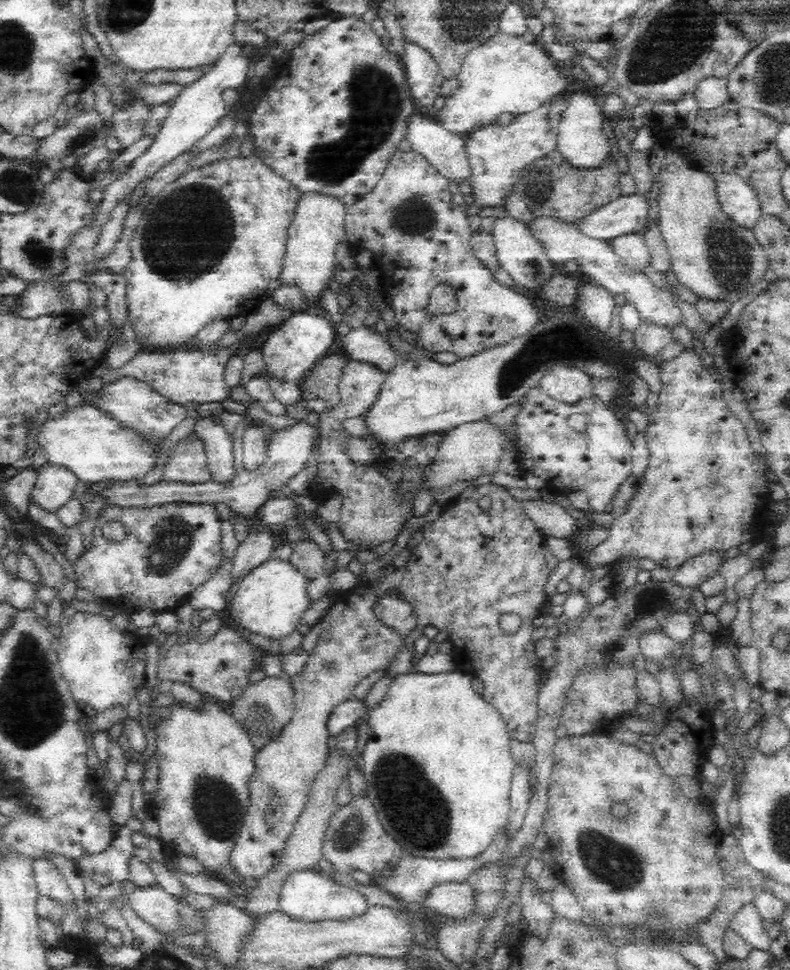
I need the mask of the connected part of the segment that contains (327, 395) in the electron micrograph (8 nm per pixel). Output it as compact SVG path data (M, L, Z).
M330 355L324 359L318 360L314 367L311 368L307 375L302 375L298 380L298 386L301 391L302 406L307 408L307 414L312 414L312 412L317 412L318 414L324 414L328 410L333 409L339 401L339 394L337 392L337 384L339 381L339 376L341 374L342 368L348 361L340 355Z

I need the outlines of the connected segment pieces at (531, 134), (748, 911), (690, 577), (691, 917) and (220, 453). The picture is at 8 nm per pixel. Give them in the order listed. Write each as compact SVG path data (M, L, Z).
M550 100L544 103L538 110L519 114L510 124L502 126L496 122L490 122L483 126L476 126L476 130L466 133L467 151L473 168L475 183L475 204L496 204L503 202L502 190L506 184L513 184L514 178L522 166L526 166L530 160L542 156L542 152L548 152L554 148L557 141L550 135L546 128L546 108Z
M752 900L742 904L738 913L731 920L730 927L753 948L769 951L772 940L768 935L768 924L769 922L760 915L760 909Z
M705 552L675 567L670 580L694 587L701 584L706 576L718 572L721 564L721 552Z
M600 729L595 733L578 733L569 732L562 738L556 738L552 744L552 767L550 768L550 777L546 788L546 811L543 817L543 829L549 837L548 848L554 857L554 869L559 875L560 884L566 885L570 889L572 896L581 905L584 910L584 919L591 927L604 930L616 938L620 944L632 943L642 944L646 947L658 947L661 949L680 950L686 944L698 943L700 940L701 928L705 926L721 902L723 886L725 883L724 871L718 857L718 848L722 848L722 842L726 834L716 823L714 813L714 803L710 802L708 796L700 796L698 800L688 798L679 788L676 778L668 775L664 766L660 765L654 752L646 752L642 748L624 740L618 740L607 730Z
M217 413L208 418L198 420L195 425L195 432L206 439L211 479L223 487L236 474L236 468L234 467L234 457L231 448L232 441L229 439L221 422L216 424L217 420Z

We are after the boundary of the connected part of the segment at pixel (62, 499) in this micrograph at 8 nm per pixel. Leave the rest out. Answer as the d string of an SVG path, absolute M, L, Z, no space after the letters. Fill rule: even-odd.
M48 462L39 467L38 471L32 490L26 496L26 510L22 516L29 516L28 504L36 504L48 512L56 512L73 498L77 478L72 472Z

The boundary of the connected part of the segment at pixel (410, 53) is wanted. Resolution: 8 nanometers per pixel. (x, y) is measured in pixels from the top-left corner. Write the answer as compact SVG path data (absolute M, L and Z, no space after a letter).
M410 41L407 42L405 75L416 103L421 107L432 107L435 93L442 90L446 78L430 53Z

